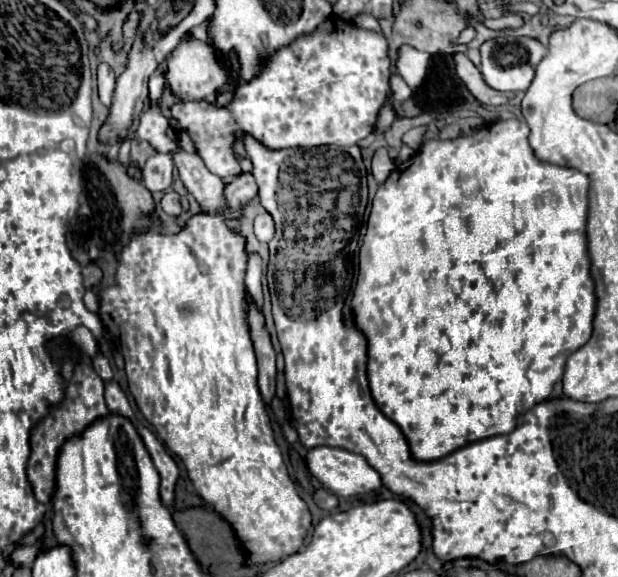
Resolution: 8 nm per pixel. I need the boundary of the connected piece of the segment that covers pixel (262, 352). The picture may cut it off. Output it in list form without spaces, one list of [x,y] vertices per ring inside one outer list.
[[[248,297],[248,303],[250,303],[248,325],[252,331],[252,341],[254,341],[256,359],[258,359],[258,389],[260,389],[264,403],[270,405],[270,401],[276,395],[276,353],[272,349],[270,335],[266,331],[262,313],[258,313],[258,309],[252,305],[250,297]]]

